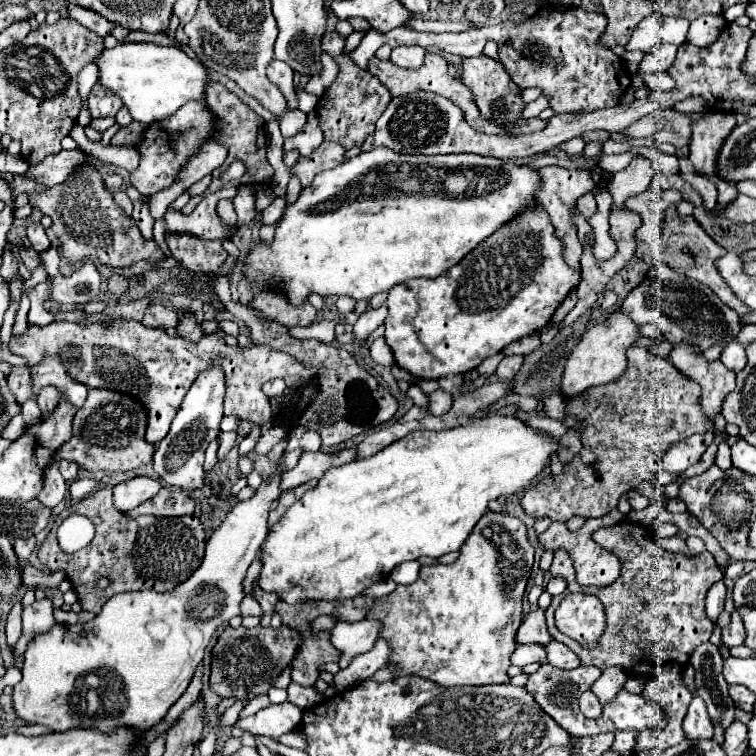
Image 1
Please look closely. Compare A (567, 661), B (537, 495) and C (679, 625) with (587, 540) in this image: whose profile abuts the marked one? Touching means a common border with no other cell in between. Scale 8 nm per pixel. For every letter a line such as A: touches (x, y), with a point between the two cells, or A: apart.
A: apart
B: touches (601, 515)
C: touches (609, 551)

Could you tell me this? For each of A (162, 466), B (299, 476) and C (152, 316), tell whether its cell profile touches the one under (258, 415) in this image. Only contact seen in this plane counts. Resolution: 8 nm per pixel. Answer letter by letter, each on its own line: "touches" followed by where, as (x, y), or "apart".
A: touches (190, 387)
B: apart
C: touches (152, 326)

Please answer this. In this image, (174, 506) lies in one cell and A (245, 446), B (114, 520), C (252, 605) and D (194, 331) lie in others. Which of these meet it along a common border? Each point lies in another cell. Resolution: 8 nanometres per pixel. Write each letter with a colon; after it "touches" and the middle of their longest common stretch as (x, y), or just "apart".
A: apart
B: touches (158, 515)
C: apart
D: apart

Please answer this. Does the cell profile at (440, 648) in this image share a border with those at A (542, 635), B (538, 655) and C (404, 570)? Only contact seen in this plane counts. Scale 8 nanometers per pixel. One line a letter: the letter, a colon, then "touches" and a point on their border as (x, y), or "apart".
A: touches (516, 632)
B: touches (512, 654)
C: touches (413, 581)

